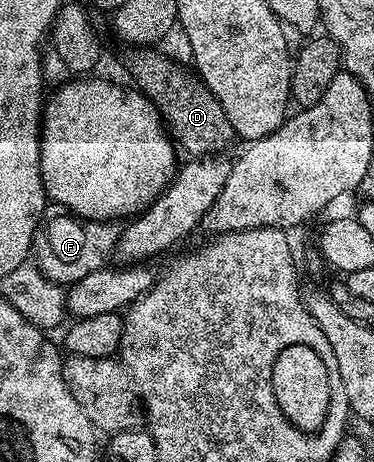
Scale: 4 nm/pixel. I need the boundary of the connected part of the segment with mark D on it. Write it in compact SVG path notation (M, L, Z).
M132 48L129 51L124 58L129 76L137 82L133 83L140 93L146 95L160 111L179 149L183 153L185 150L188 156L216 156L224 152L228 141L234 138L230 120L226 118L222 104L218 104L199 77L191 69L183 70L178 63L159 54L156 48Z

